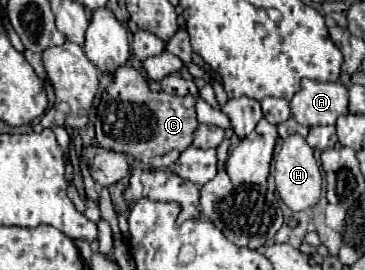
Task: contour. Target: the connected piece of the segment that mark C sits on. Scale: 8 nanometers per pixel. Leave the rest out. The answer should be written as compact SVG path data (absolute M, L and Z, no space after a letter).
M122 66L116 70L112 86L102 94L96 140L102 148L128 154L146 168L168 168L192 144L196 128L196 96L174 96L164 90L154 94L142 72Z

